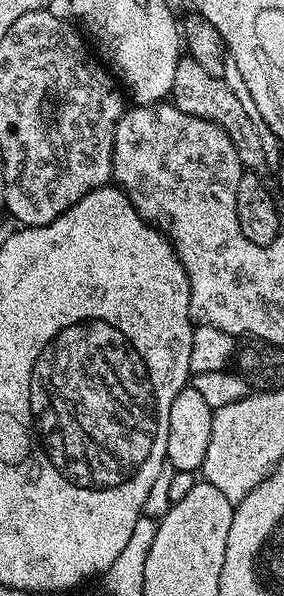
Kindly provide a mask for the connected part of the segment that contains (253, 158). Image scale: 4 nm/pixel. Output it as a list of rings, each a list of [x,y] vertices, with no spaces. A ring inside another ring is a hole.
[[[190,57],[180,58],[177,74],[173,76],[173,89],[169,99],[181,113],[189,113],[193,117],[209,119],[227,134],[229,141],[233,141],[233,149],[237,149],[237,157],[241,165],[251,173],[268,170],[267,154],[261,145],[261,131],[256,120],[241,109],[241,101],[237,101],[234,91],[226,82],[222,83],[219,75],[209,73],[209,69],[201,69],[197,61]]]

